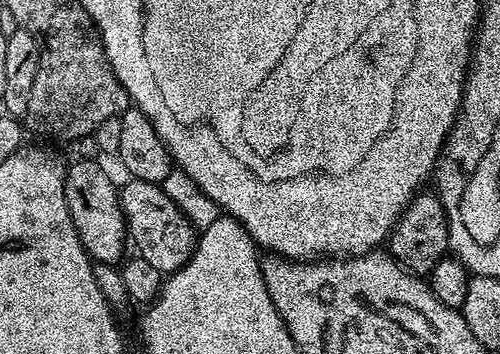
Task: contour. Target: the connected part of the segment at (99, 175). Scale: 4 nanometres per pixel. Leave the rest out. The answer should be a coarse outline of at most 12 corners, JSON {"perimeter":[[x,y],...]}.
{"perimeter":[[91,159],[65,170],[88,258],[116,265],[129,238],[117,184]]}

